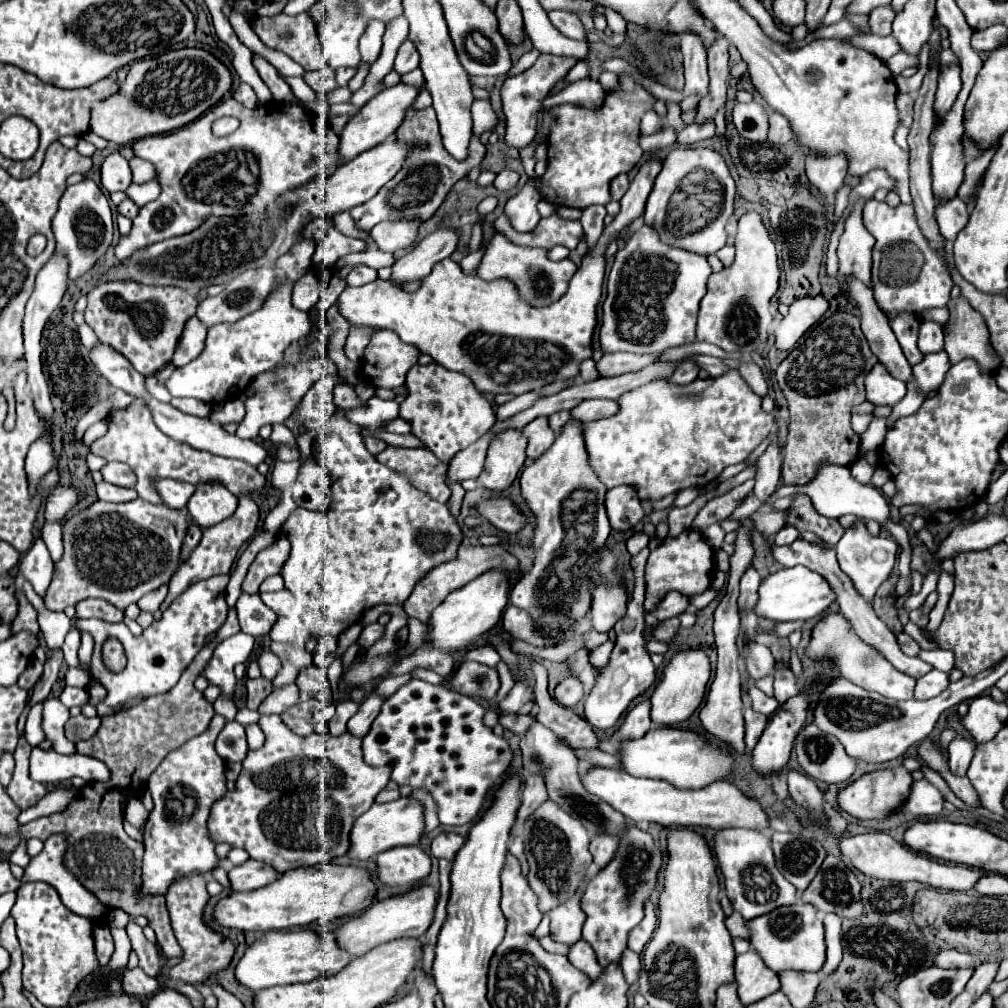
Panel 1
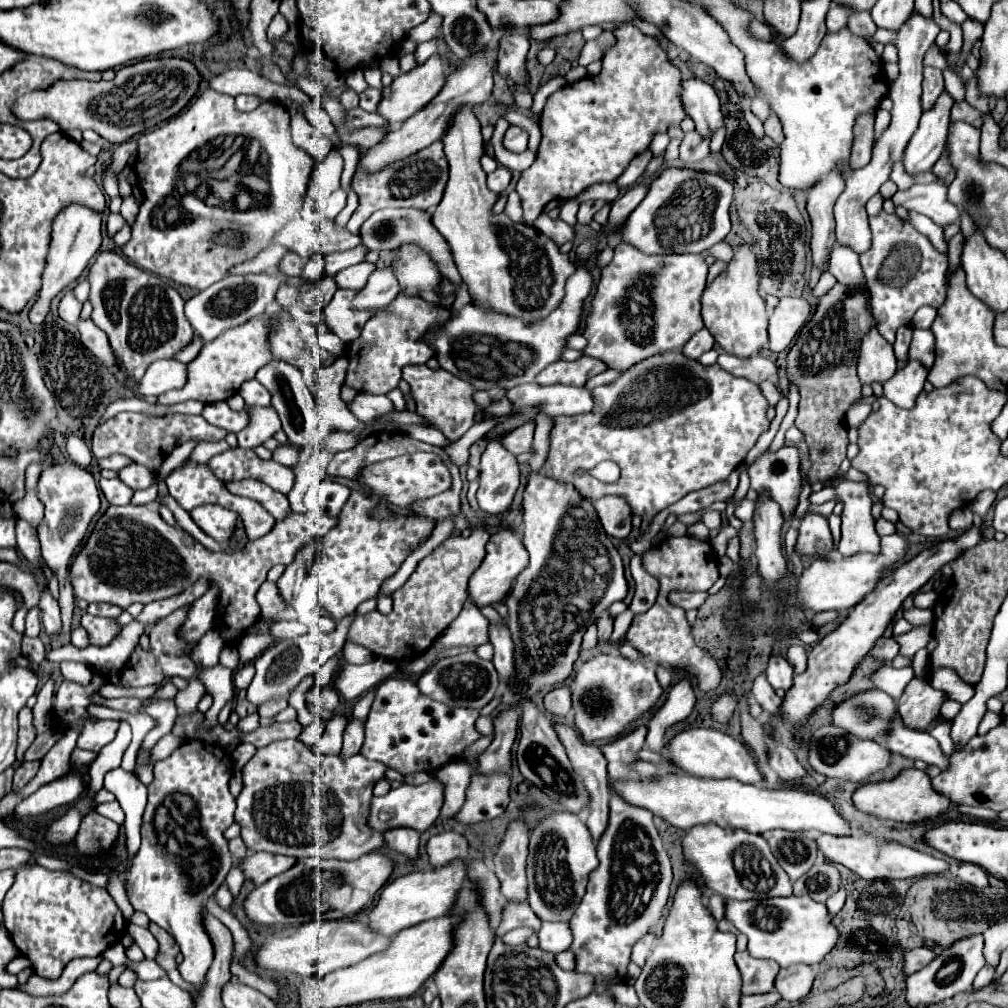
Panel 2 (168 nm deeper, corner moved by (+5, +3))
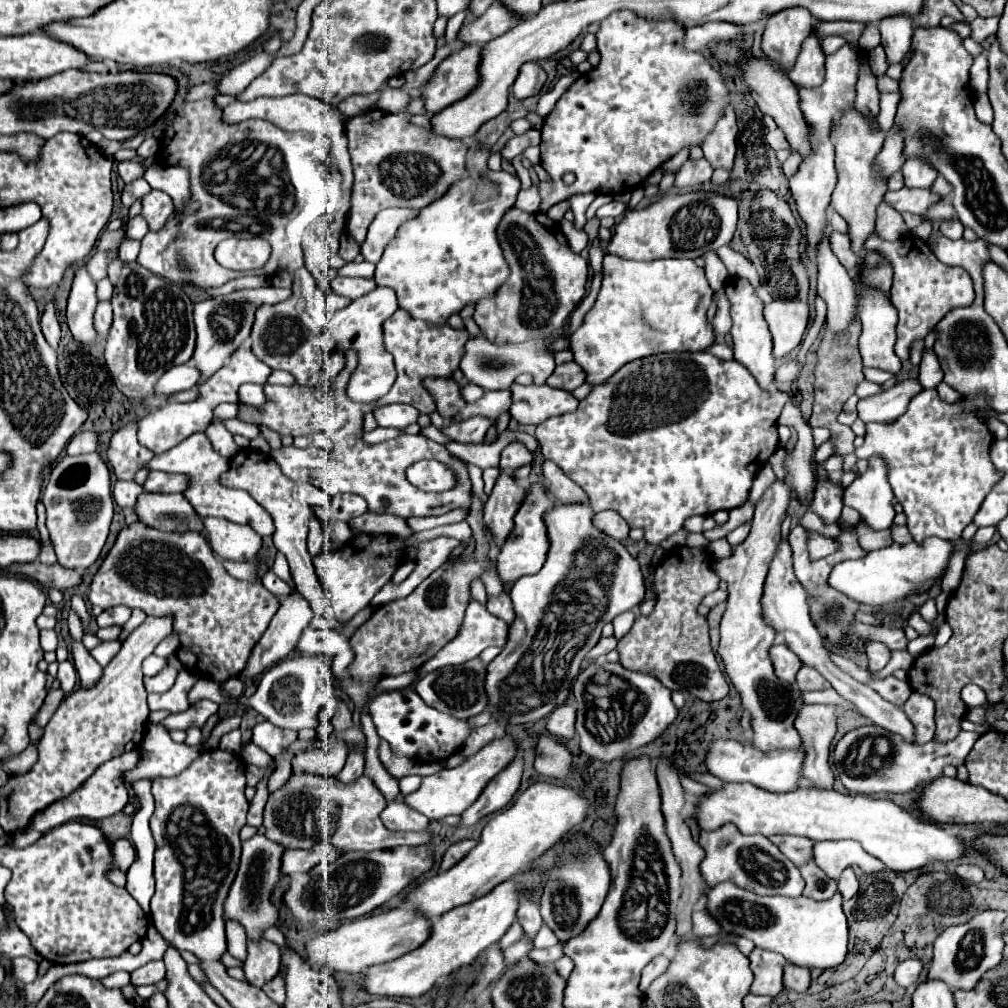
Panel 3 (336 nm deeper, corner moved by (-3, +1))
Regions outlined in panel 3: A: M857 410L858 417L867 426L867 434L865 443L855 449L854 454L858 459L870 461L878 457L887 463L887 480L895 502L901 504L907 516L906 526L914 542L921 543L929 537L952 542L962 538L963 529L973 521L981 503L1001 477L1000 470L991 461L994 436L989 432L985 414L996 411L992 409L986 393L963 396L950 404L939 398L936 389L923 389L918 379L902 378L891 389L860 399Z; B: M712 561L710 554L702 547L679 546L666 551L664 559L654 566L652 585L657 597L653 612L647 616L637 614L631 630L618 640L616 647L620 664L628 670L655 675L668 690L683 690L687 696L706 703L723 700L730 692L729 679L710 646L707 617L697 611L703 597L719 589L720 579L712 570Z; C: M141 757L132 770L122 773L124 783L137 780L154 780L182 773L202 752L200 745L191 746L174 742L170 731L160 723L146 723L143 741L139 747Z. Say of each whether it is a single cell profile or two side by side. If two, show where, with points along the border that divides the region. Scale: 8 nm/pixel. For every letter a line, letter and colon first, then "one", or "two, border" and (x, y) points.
A: two, border (924, 389), (908, 403), (906, 410), (893, 421), (888, 424), (870, 422), (866, 425)
B: one
C: one

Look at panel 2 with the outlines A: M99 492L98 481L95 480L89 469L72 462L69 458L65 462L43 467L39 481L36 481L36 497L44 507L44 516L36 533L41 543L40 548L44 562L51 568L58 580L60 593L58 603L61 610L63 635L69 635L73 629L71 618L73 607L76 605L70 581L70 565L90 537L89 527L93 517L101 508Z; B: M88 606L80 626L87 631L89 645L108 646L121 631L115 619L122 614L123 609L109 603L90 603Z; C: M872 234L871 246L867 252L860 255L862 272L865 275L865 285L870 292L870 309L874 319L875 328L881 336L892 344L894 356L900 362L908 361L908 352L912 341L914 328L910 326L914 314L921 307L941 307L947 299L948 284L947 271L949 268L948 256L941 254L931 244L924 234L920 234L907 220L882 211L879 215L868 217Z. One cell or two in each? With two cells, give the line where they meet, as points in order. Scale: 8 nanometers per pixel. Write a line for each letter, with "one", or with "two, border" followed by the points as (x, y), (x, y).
A: one
B: two, border (86, 613), (100, 616), (114, 619)
C: two, border (909, 325), (905, 324), (895, 332), (892, 344)

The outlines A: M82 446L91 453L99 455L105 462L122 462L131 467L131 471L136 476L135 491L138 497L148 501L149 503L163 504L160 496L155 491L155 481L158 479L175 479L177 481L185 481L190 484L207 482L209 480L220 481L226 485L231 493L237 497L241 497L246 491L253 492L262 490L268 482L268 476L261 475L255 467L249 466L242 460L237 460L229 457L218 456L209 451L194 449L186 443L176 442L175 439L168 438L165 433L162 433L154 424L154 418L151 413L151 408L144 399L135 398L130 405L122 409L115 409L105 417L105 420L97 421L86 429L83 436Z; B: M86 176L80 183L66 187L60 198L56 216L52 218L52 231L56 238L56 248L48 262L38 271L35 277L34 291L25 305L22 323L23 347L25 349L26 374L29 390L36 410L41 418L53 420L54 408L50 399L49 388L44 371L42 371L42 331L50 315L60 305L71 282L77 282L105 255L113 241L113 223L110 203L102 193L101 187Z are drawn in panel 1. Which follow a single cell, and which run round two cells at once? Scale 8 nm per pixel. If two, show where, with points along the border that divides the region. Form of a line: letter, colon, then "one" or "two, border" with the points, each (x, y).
A: two, border (105, 419), (106, 430), (101, 437), (86, 449)
B: two, border (55, 252), (60, 252), (67, 259), (67, 276), (70, 282)

